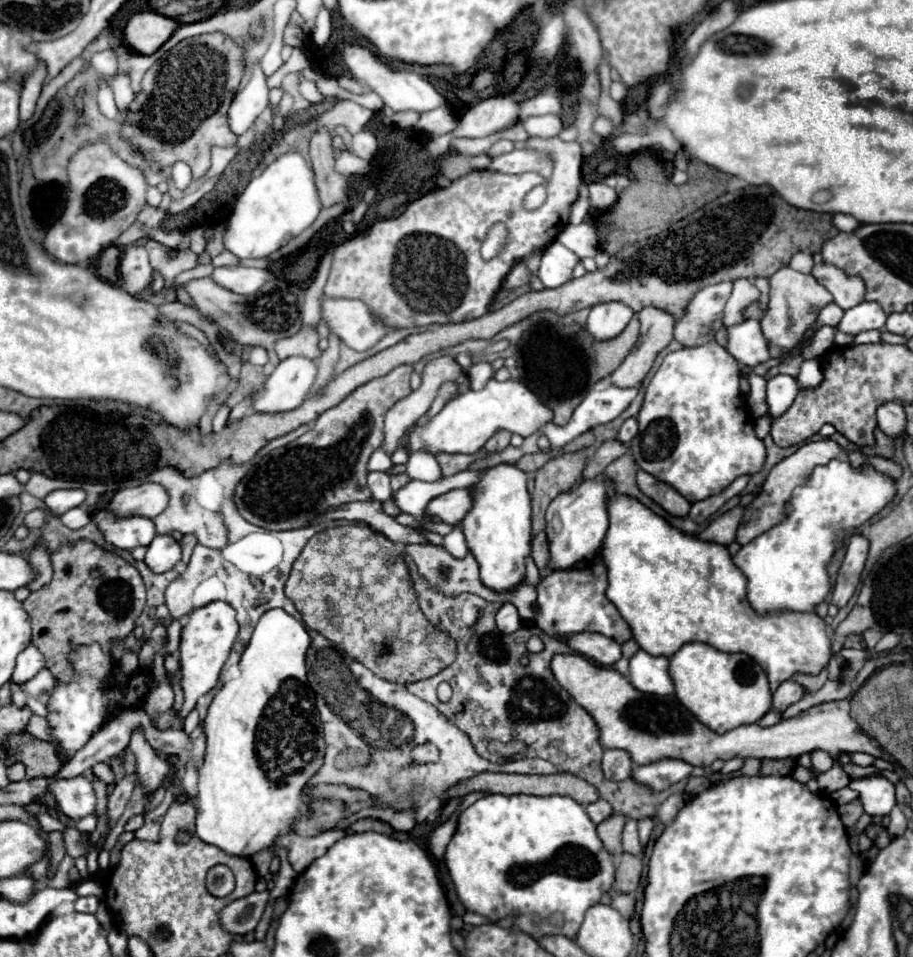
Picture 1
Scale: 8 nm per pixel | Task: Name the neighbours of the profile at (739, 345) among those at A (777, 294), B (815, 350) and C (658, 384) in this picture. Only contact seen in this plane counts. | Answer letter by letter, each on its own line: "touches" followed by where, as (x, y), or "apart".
A: touches (765, 339)
B: apart
C: touches (731, 354)

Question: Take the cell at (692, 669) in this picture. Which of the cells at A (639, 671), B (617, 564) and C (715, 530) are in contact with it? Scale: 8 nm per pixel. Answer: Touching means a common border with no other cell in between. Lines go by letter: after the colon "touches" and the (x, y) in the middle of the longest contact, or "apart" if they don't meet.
A: touches (670, 676)
B: touches (729, 652)
C: apart

